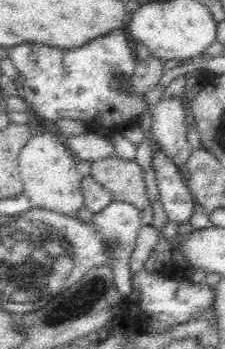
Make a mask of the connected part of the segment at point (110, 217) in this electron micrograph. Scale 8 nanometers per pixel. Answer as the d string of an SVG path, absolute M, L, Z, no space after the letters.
M113 201L102 212L94 214L91 224L95 226L95 231L101 235L102 242L107 246L105 253L113 268L117 291L124 297L128 297L133 290L129 269L130 256L134 250L138 232L142 227L140 211L132 204Z

